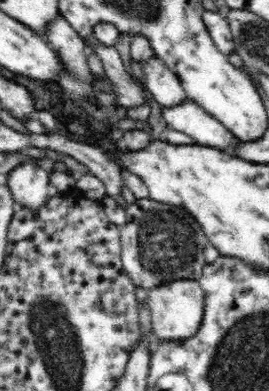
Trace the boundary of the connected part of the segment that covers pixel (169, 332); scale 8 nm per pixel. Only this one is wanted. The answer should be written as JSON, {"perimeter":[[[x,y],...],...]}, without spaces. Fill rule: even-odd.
{"perimeter":[[[172,280],[150,288],[147,294],[146,302],[150,308],[155,343],[162,340],[183,340],[198,331],[204,311],[204,290],[200,287],[199,280]]]}

